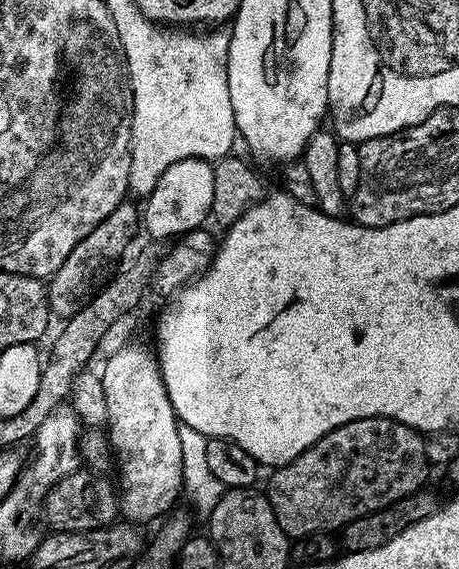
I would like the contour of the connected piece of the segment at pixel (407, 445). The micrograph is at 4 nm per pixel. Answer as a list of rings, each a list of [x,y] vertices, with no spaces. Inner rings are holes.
[[[380,415],[339,425],[339,429],[315,441],[315,445],[299,453],[299,457],[276,468],[270,474],[273,476],[269,479],[267,494],[271,509],[275,513],[275,521],[279,521],[279,529],[283,529],[283,533],[288,535],[290,540],[294,540],[307,533],[340,532],[341,528],[351,521],[367,513],[375,513],[375,509],[383,509],[411,493],[422,490],[426,486],[425,478],[428,477],[429,471],[431,472],[431,464],[425,456],[425,439],[422,432]]]

